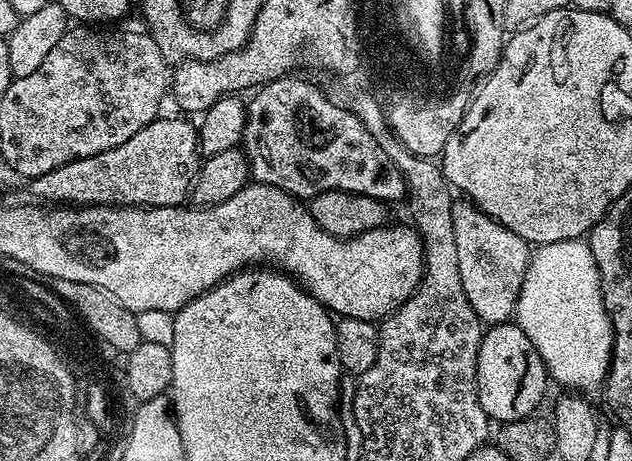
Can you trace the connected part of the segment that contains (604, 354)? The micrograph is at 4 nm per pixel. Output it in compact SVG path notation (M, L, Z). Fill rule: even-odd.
M584 239L542 243L531 252L526 277L518 293L514 322L526 337L530 337L530 345L534 345L538 357L544 359L549 376L555 382L557 379L564 389L589 393L607 380L608 367L612 363L612 322L602 301L602 285L594 253Z

